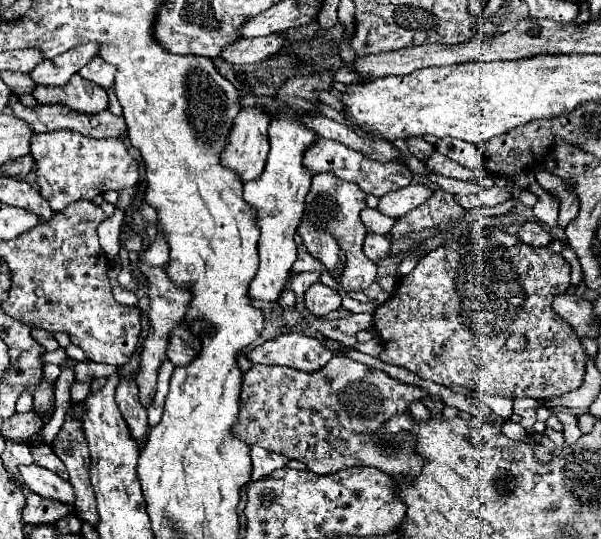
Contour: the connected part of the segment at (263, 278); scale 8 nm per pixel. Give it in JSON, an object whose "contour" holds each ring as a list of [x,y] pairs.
{"contour":[[[309,75],[309,77],[291,77],[275,95],[277,99],[287,103],[287,109],[279,113],[271,125],[269,125],[269,159],[265,165],[265,171],[259,179],[247,181],[243,185],[243,199],[247,205],[255,211],[255,223],[261,231],[257,251],[259,251],[259,269],[249,283],[249,299],[259,301],[275,301],[279,297],[279,291],[283,289],[283,283],[287,279],[287,273],[291,265],[297,259],[297,245],[293,241],[295,229],[301,223],[303,207],[305,207],[305,195],[311,187],[311,175],[307,175],[307,169],[303,167],[303,149],[307,149],[311,143],[315,143],[315,135],[299,123],[299,115],[305,113],[319,113],[315,105],[319,105],[319,99],[315,97],[315,89],[329,91],[333,85],[331,75]]]}

